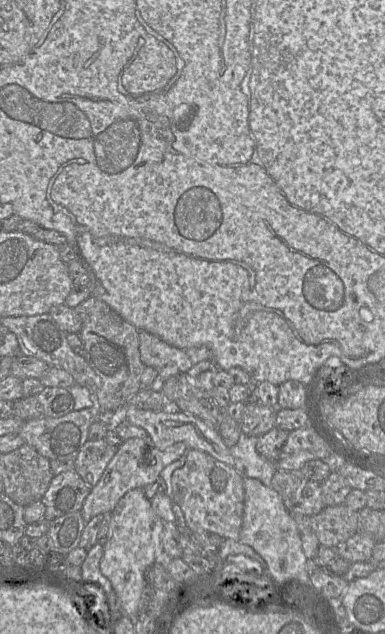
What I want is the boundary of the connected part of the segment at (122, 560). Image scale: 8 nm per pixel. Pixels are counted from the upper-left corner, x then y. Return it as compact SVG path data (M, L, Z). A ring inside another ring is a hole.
M143 489L128 491L109 514L109 534L100 562L101 573L115 590L122 616L136 618L140 614L140 597L145 586L145 571L154 564L157 552L163 551L164 521L156 514Z

